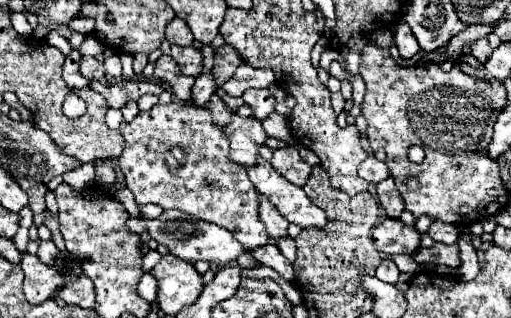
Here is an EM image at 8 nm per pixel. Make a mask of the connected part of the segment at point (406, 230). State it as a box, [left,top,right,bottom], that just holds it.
[373,217,421,255]

